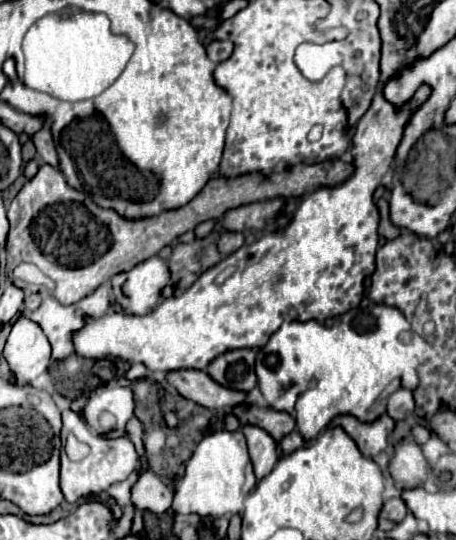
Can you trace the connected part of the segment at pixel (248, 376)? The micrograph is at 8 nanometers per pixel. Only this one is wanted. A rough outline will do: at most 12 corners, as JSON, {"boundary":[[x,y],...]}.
{"boundary":[[235,349],[207,373],[229,389],[257,385],[255,353]]}

